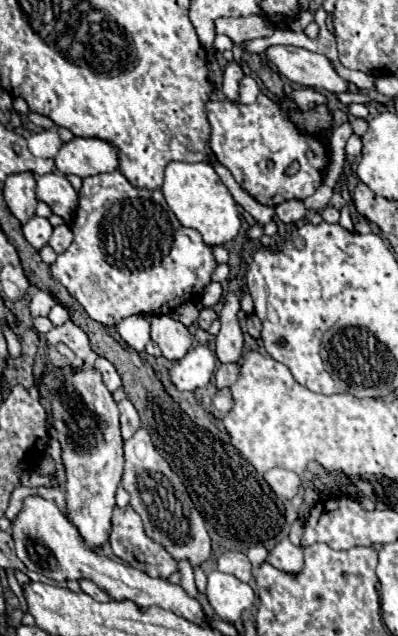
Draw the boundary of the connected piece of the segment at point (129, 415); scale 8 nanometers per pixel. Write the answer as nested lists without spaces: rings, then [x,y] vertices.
[[[128,399],[118,401],[118,411],[120,411],[120,429],[122,429],[122,439],[130,439],[136,429],[140,427],[140,419],[138,419],[138,411],[134,409],[134,405]]]

